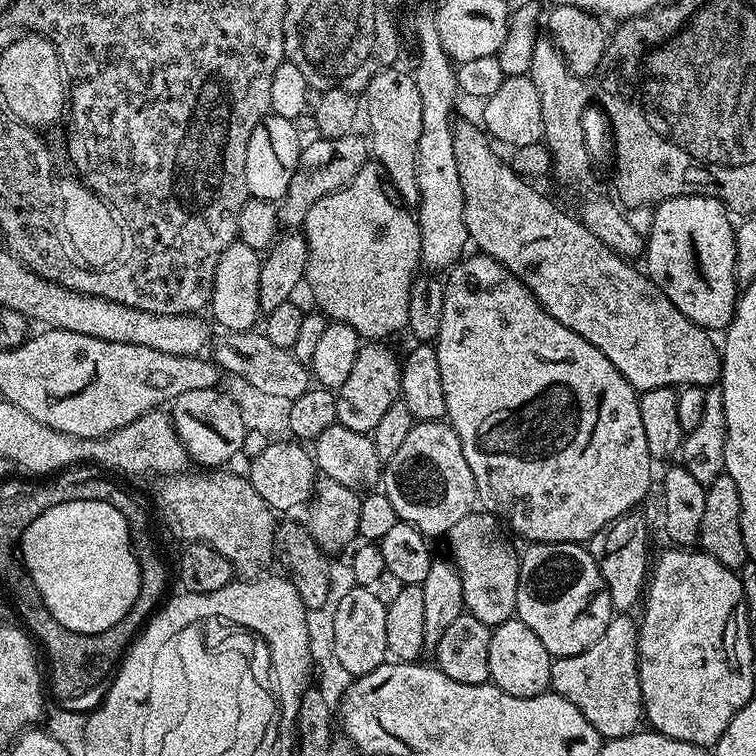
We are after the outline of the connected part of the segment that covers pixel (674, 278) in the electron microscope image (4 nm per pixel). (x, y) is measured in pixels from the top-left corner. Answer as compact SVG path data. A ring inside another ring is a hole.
M675 196L655 205L652 229L646 234L648 279L699 328L727 329L736 315L736 229L731 218L715 196Z

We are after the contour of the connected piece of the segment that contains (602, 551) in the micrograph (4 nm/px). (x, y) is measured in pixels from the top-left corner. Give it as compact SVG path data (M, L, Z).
M640 510L619 516L607 528L594 534L591 540L587 541L586 547L606 582L606 590L610 594L613 609L620 614L631 613L633 611L631 608L641 603L646 592L646 581L650 575L647 518L640 513Z

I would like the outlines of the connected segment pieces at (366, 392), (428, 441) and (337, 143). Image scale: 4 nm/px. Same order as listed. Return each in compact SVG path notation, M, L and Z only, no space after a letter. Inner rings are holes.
M368 342L358 350L354 366L346 377L346 382L336 392L338 414L336 423L355 432L371 434L378 426L378 421L400 400L401 361L387 348L384 342Z
M421 420L413 423L398 454L394 454L383 465L382 491L386 498L390 498L397 517L429 538L443 537L451 528L458 526L458 522L462 522L462 518L473 511L477 499L474 474L470 474L466 454L462 454L462 442L458 442L458 434L454 434L452 425L444 420Z
M359 134L343 136L342 138L315 138L303 145L300 149L297 169L290 180L289 189L286 190L284 197L279 201L278 211L280 222L285 229L296 230L301 227L306 218L306 214L318 202L321 196L336 192L344 188L358 170L362 170L364 164L369 163L370 148ZM320 176L320 180L318 177Z

